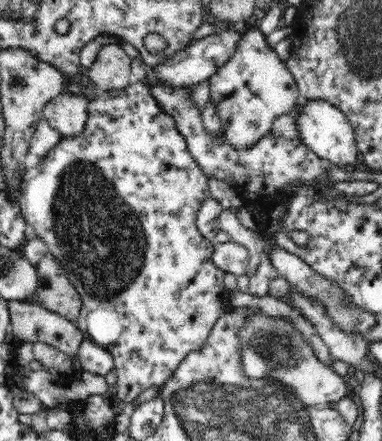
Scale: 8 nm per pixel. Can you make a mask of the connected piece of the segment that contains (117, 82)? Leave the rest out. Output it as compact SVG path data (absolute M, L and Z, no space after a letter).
M108 44L99 49L96 60L84 76L89 77L101 92L123 89L129 84L130 63L132 58L125 54L121 44Z

